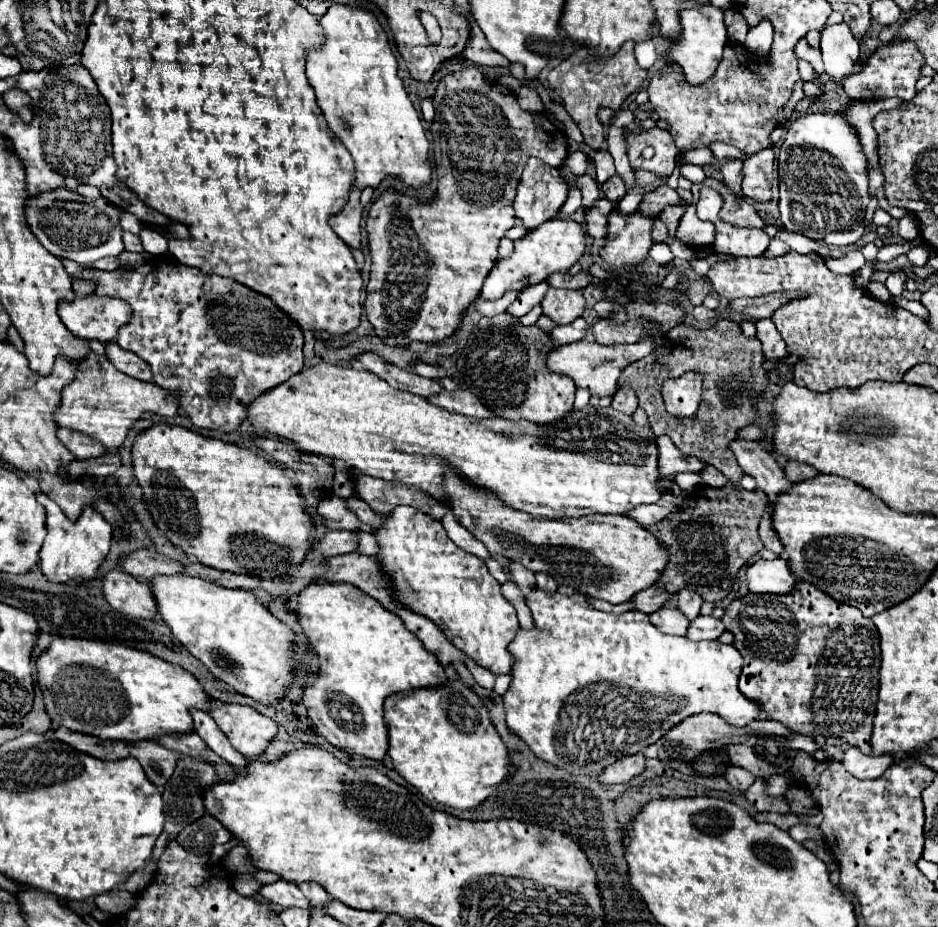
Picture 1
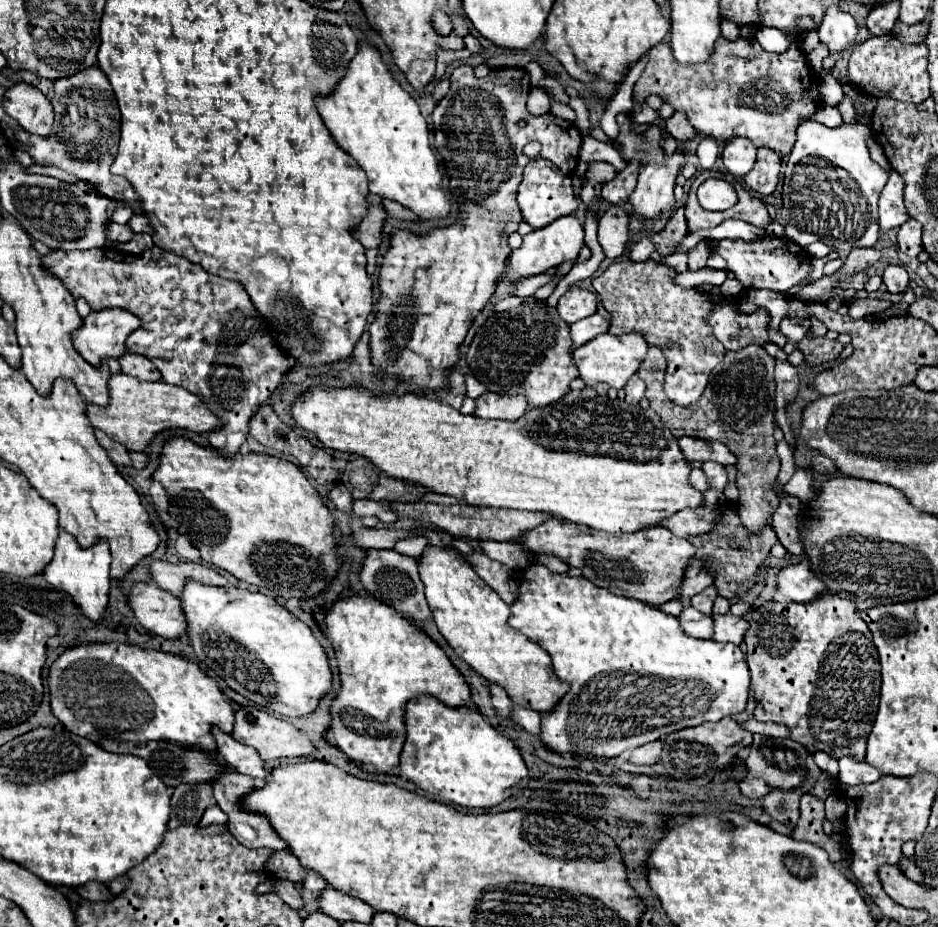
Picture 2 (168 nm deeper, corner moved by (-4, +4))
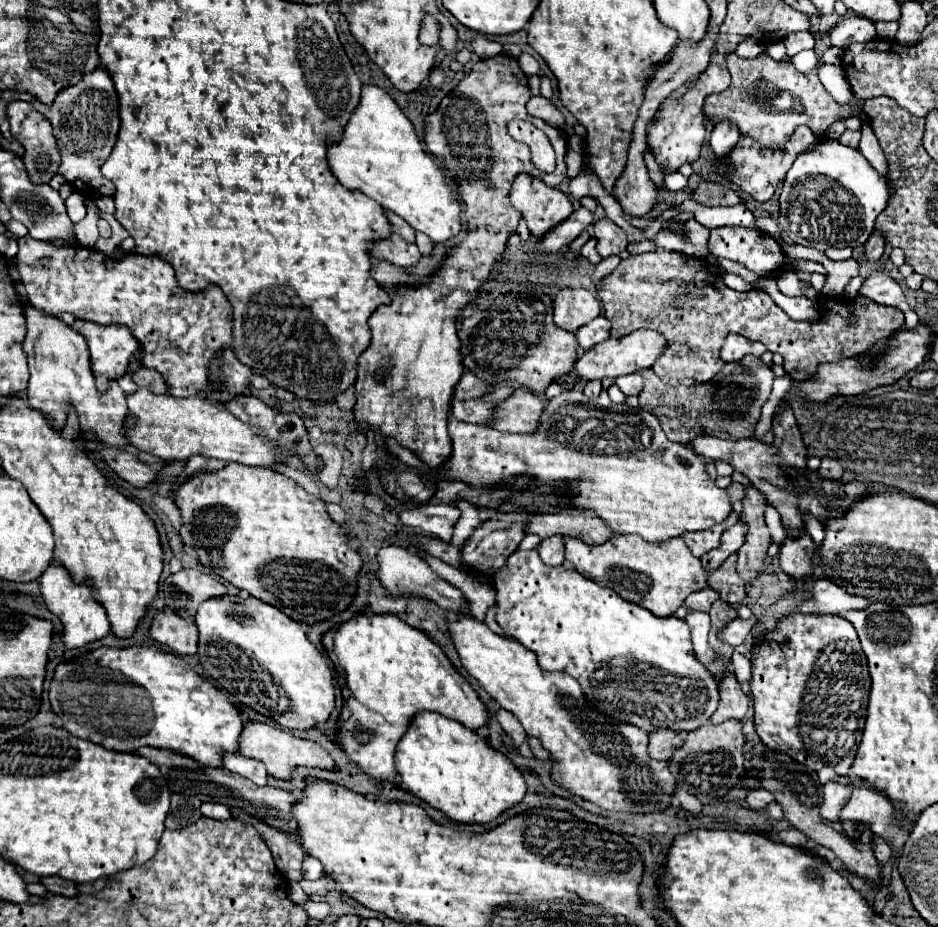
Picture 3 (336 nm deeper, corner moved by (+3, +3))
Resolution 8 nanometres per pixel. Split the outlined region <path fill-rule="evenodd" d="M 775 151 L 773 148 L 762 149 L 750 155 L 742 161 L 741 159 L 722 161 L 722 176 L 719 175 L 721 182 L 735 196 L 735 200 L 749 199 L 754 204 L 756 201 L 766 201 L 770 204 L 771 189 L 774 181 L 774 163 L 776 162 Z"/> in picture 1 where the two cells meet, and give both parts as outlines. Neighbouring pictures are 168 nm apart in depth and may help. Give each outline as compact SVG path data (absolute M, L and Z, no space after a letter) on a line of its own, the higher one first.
M773 148L762 149L743 161L741 186L744 199L754 204L758 204L756 201L770 204L776 162L774 152Z
M741 159L727 160L720 163L722 165L722 176L719 175L721 182L735 196L735 200L743 200L742 193L742 166Z

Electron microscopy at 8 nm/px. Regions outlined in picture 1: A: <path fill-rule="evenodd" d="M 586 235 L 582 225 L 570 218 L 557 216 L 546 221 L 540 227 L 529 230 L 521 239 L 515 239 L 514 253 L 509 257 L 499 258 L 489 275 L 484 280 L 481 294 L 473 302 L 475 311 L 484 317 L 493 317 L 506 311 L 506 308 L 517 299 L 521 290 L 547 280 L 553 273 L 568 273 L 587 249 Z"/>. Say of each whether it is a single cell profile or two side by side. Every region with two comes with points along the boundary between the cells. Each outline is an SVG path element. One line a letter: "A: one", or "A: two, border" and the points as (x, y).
A: two, border (520, 290), (508, 290), (494, 300), (479, 297)

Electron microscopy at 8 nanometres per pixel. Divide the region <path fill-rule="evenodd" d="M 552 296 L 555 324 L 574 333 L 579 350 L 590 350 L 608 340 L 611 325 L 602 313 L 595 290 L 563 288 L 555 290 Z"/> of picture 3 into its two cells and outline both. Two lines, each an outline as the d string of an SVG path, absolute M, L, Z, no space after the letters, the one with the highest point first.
M563 288L555 290L552 296L554 321L556 326L562 328L562 330L574 333L580 326L588 324L594 318L603 314L601 302L598 300L595 290Z
M604 314L594 318L588 324L580 326L575 332L575 338L578 342L579 350L590 350L592 346L607 341L610 337L611 325Z

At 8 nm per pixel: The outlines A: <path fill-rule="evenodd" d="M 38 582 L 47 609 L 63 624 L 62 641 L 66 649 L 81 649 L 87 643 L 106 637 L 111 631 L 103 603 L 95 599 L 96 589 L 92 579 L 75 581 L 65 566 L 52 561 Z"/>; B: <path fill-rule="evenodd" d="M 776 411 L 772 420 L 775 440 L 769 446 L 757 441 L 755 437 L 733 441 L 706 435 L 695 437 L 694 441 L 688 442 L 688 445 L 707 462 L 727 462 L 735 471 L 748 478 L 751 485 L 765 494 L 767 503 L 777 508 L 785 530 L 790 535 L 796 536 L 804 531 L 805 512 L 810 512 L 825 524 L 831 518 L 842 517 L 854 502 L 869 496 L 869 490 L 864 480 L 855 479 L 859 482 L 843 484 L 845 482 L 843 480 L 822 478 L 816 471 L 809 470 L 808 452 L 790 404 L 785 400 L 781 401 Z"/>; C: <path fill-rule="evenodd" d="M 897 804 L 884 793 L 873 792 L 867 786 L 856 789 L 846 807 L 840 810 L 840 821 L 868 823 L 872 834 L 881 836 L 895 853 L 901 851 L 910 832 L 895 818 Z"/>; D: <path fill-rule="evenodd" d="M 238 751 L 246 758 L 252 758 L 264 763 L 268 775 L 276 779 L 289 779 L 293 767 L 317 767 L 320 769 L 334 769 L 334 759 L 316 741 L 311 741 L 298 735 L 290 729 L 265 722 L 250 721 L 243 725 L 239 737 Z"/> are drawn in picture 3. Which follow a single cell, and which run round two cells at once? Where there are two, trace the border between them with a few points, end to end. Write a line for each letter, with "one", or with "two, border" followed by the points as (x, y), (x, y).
A: one
B: one
C: one
D: one

